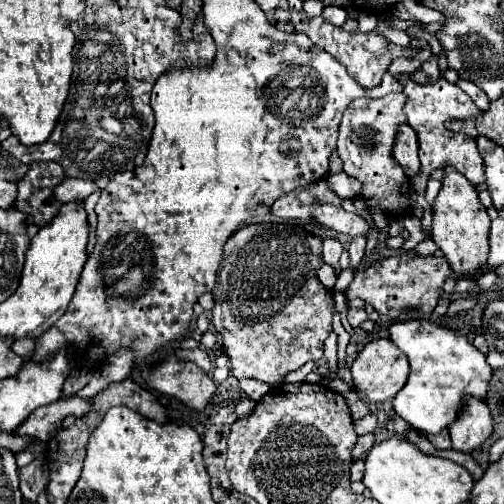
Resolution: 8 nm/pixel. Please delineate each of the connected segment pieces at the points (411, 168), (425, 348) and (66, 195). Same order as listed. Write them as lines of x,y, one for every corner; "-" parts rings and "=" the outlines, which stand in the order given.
409,125
399,127
399,135
397,135
395,147
393,147
393,157
405,169
409,179
415,179
419,175
419,171
421,171
419,139
417,139
415,131
=
403,321
389,327
391,341
407,355
411,371
405,387
393,399
393,409
413,429
427,433
441,433
457,421
465,407
465,397
485,401
491,383
491,367
485,355
475,349
459,331
439,327
427,321
=
65,179
55,187
55,197
63,203
85,201
93,191
97,191
97,185
91,179

